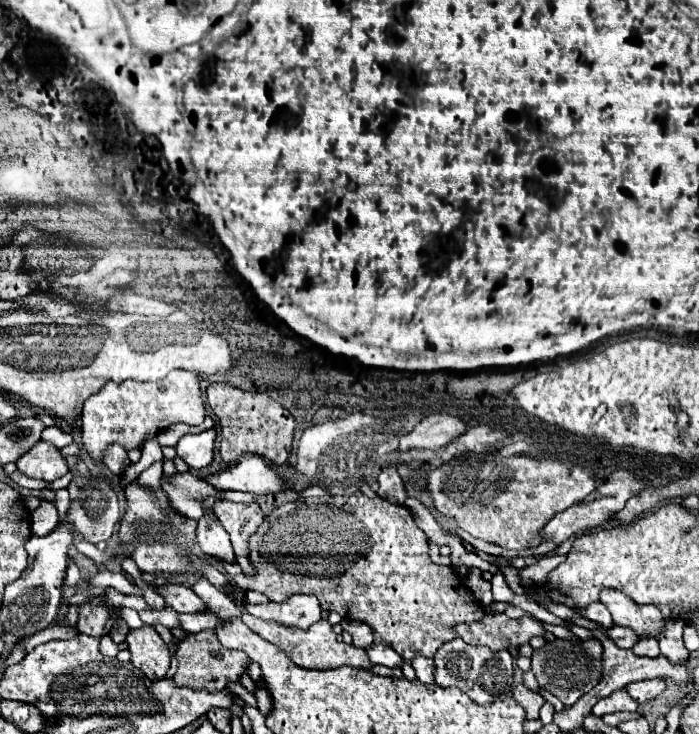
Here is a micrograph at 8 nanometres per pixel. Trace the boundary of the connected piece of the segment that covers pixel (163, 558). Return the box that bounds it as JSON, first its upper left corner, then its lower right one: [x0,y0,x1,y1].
[118,461,198,575]

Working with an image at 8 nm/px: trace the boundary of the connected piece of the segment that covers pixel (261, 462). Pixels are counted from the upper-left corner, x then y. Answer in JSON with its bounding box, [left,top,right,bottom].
[206,455,292,495]

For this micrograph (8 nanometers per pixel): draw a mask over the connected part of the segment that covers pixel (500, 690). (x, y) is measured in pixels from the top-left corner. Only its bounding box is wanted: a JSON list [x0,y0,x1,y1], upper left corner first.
[434,637,514,705]

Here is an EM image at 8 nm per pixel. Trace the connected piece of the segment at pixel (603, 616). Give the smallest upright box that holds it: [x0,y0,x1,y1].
[582,601,614,627]

